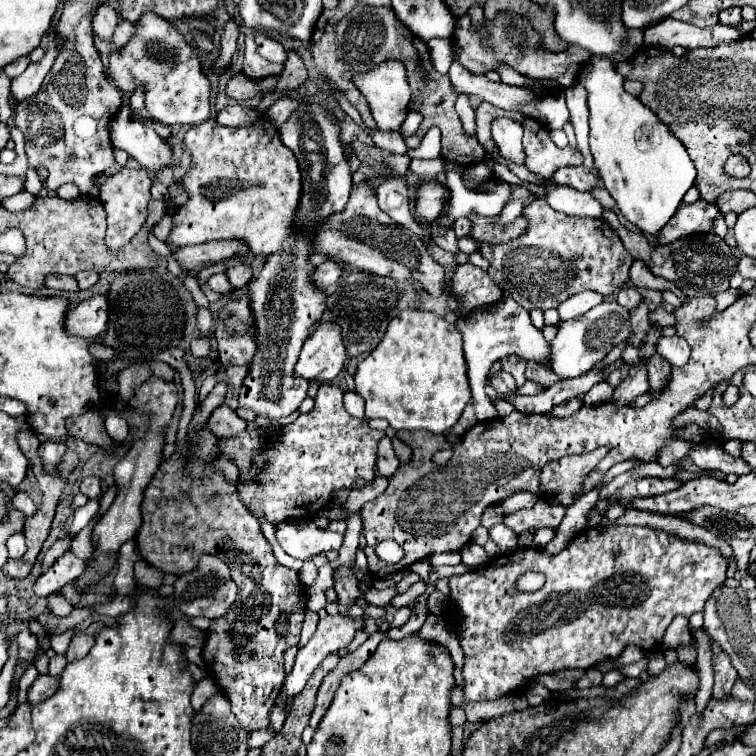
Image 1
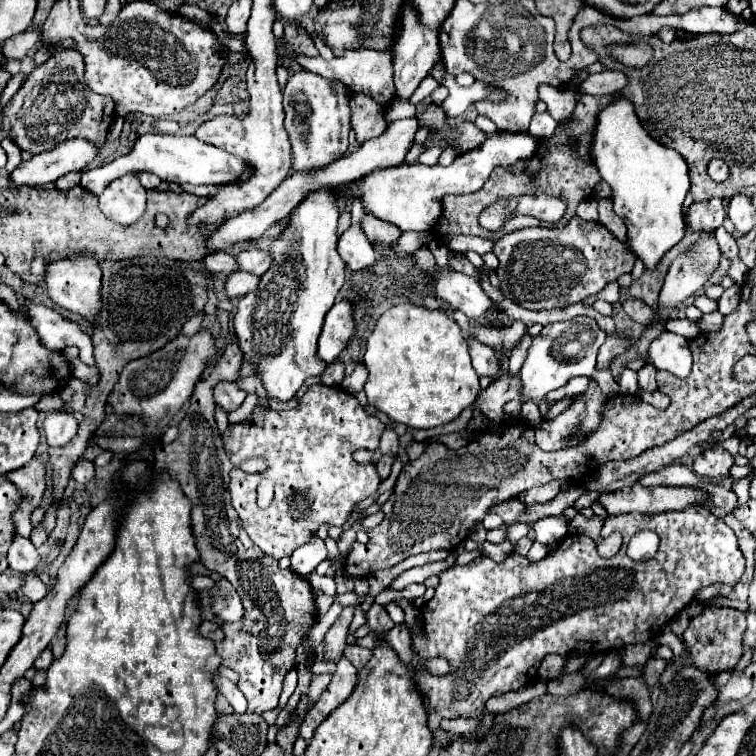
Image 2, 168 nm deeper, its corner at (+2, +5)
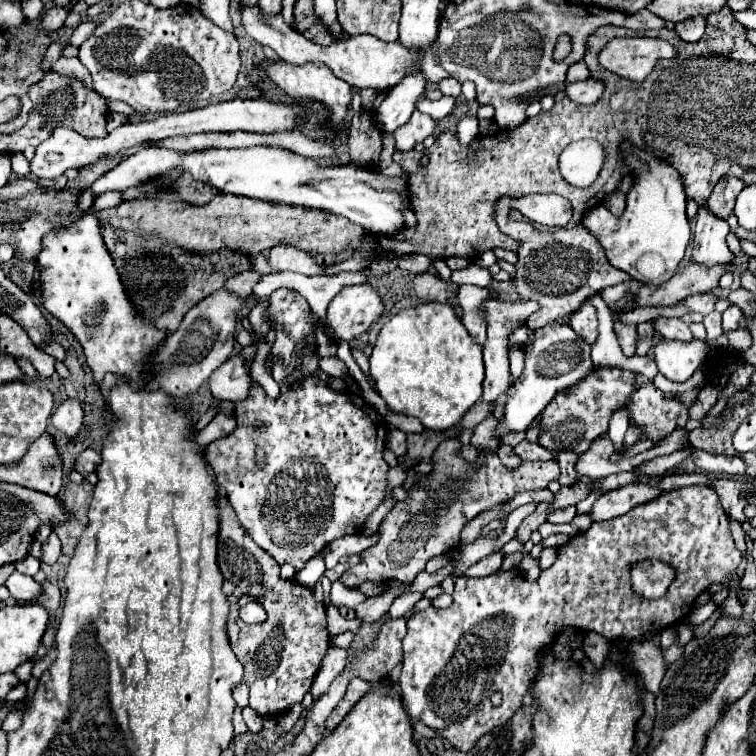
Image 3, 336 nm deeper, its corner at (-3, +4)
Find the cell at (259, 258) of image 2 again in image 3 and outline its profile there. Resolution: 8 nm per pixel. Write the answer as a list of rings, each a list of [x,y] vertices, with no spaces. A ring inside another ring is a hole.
[[[275,246],[267,256],[273,270],[291,270],[307,276],[315,276],[321,272],[315,256],[297,248],[297,246]]]

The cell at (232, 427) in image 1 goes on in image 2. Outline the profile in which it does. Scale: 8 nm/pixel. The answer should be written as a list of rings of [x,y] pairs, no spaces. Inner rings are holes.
[[[222,381],[214,387],[214,403],[218,405],[218,409],[222,409],[226,413],[236,411],[244,399],[246,399],[246,393],[242,389],[238,389],[236,383]]]

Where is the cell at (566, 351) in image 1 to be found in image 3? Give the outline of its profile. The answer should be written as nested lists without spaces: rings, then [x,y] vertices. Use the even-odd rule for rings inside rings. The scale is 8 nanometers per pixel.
[[[549,322],[543,328],[535,330],[535,336],[529,344],[525,344],[525,368],[523,374],[509,386],[507,402],[503,408],[503,420],[497,422],[495,436],[501,438],[509,432],[525,432],[529,424],[543,412],[543,408],[551,402],[551,396],[559,392],[559,388],[567,388],[591,372],[591,346],[577,340],[577,334],[561,322]]]

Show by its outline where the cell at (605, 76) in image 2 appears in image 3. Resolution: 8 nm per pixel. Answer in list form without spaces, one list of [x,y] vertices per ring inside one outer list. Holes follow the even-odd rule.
[[[583,80],[583,82],[569,82],[565,86],[565,94],[569,100],[577,104],[595,104],[603,92],[603,84],[599,80]]]

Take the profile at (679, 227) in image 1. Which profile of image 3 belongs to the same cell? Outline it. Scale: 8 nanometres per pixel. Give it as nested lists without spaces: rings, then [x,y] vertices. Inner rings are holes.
[[[731,176],[721,178],[717,182],[711,198],[707,200],[707,206],[711,208],[711,212],[715,212],[715,216],[723,216],[727,220],[729,214],[733,212],[735,198],[743,190],[743,186],[745,186],[745,182],[739,178],[731,178]]]

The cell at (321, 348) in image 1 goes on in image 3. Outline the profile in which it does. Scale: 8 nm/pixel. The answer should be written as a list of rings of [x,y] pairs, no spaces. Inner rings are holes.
[[[369,284],[345,286],[329,304],[327,320],[337,340],[359,338],[383,314],[383,300]]]

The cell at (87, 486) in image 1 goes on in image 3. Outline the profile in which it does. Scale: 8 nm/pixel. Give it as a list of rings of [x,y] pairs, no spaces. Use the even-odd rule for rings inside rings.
[[[87,448],[87,450],[85,450],[85,452],[81,452],[81,454],[79,454],[79,458],[75,460],[75,470],[77,470],[79,474],[87,476],[87,474],[91,474],[91,472],[97,468],[99,460],[101,460],[101,456],[99,456],[95,450]]]

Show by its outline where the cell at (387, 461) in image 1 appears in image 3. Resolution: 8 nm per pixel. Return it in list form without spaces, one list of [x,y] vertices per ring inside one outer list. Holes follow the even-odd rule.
[[[391,430],[391,432],[389,432],[387,448],[393,450],[393,454],[395,454],[397,458],[405,456],[405,454],[407,454],[407,440],[405,440],[405,434],[403,434],[401,430]]]

